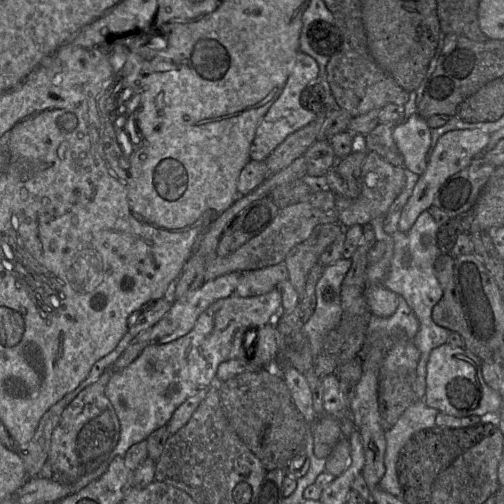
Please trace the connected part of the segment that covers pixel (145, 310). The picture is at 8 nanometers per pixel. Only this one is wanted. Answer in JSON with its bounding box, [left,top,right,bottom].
[129,284,175,337]

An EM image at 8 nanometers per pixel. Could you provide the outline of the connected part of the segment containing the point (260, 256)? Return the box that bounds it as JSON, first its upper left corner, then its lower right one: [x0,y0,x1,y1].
[205,188,339,281]

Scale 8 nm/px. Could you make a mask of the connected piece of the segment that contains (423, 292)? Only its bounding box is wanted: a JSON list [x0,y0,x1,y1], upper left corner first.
[382,168,461,361]

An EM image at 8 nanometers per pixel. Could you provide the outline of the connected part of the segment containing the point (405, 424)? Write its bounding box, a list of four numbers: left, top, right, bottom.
[379,399,438,498]

